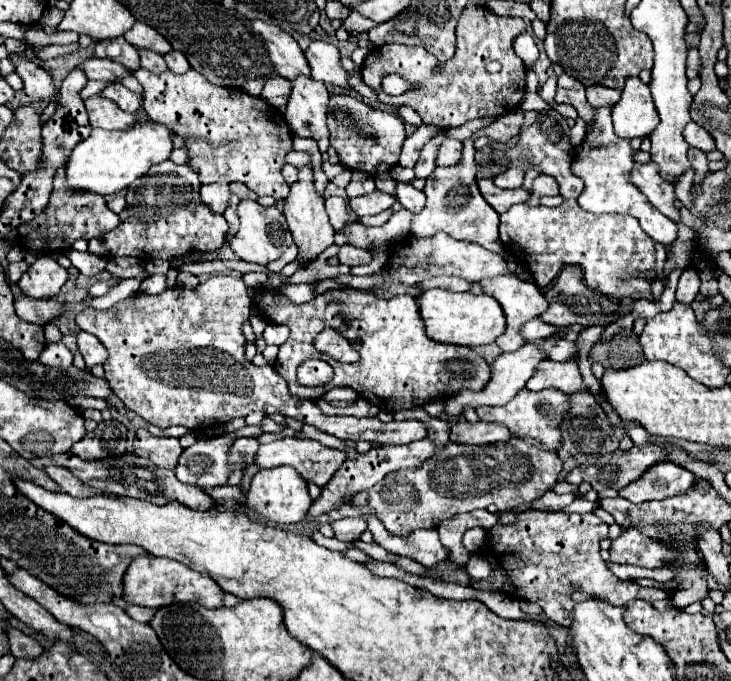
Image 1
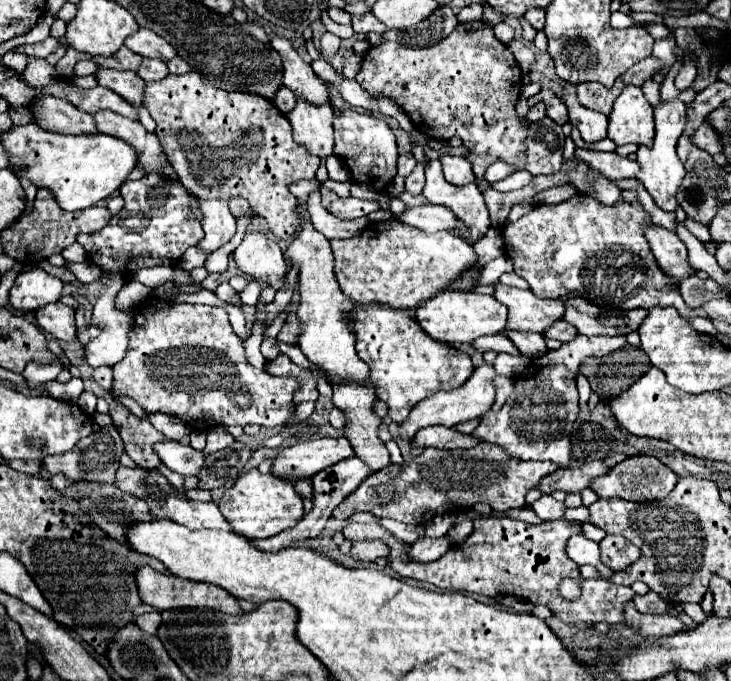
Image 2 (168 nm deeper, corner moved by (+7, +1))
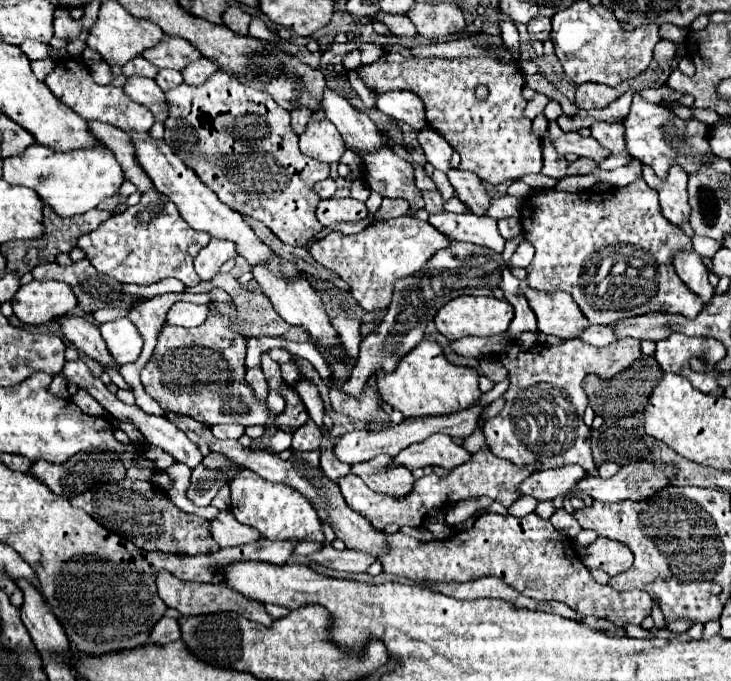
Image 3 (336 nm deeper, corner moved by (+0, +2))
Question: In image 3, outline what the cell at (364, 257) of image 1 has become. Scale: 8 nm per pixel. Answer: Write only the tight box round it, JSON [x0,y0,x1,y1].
[310,215,448,311]

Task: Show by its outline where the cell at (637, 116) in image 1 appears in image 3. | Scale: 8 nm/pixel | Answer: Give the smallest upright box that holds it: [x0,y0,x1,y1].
[624,97,714,179]

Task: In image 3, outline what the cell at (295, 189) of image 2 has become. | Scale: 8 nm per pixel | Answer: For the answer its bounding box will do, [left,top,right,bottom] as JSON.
[316,179,336,199]

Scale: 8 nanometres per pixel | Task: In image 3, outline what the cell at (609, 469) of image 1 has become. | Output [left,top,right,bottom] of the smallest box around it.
[518,465,584,501]

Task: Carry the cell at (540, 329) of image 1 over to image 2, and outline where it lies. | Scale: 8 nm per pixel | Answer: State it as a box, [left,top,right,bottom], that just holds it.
[543,320,577,342]

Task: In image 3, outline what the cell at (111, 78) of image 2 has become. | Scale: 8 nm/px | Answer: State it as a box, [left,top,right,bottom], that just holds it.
[124,77,168,123]

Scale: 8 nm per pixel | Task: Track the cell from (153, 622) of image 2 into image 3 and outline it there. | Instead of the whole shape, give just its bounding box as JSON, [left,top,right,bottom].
[150,617,180,645]

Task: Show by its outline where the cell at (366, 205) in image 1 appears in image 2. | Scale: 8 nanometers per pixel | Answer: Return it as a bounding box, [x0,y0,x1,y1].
[329,198,379,220]

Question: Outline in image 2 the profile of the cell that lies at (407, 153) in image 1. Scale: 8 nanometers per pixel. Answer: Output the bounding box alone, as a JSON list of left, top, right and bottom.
[397,154,417,176]

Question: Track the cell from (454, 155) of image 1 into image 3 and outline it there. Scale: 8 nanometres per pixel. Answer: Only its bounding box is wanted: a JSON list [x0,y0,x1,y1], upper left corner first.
[448,169,490,215]

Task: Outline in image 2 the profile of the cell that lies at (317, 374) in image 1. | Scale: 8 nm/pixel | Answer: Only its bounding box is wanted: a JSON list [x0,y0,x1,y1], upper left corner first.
[111,300,299,430]

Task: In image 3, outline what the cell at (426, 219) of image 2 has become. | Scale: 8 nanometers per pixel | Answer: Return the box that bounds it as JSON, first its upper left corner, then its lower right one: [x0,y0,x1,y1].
[428,211,506,253]

